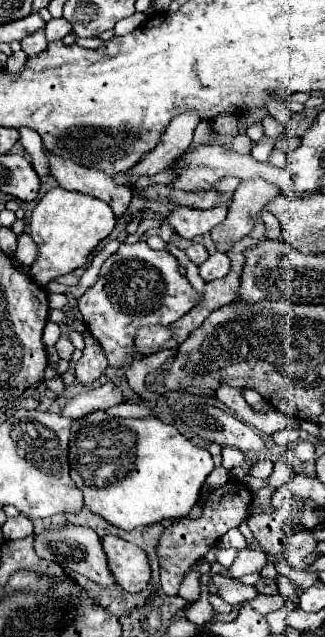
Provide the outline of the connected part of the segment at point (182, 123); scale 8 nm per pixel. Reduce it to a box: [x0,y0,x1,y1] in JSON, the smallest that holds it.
[112,113,200,187]

